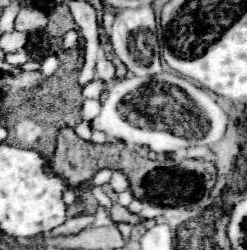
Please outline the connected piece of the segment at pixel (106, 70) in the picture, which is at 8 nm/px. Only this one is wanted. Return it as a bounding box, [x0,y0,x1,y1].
[96,56,114,82]

